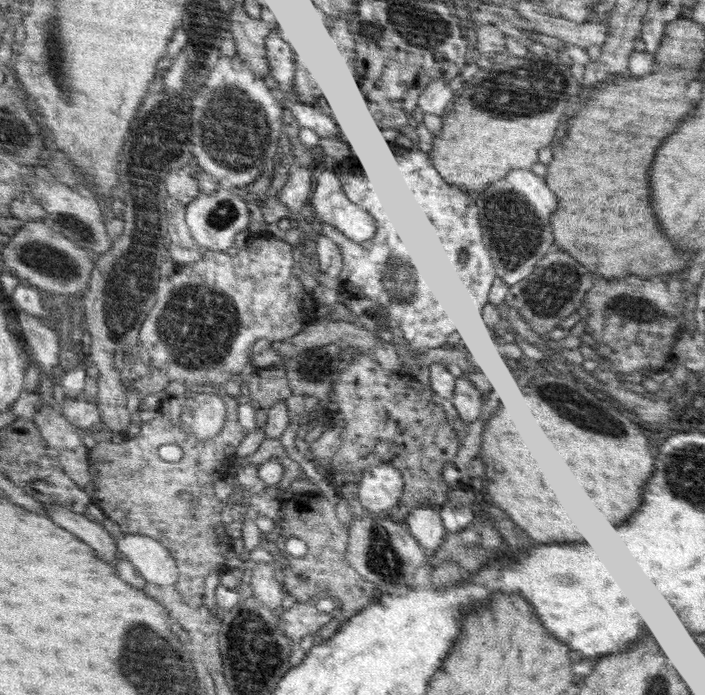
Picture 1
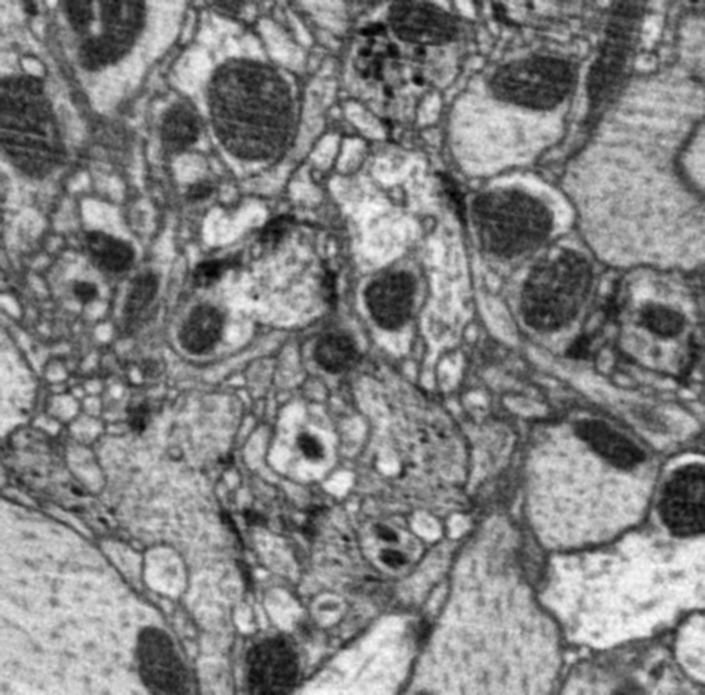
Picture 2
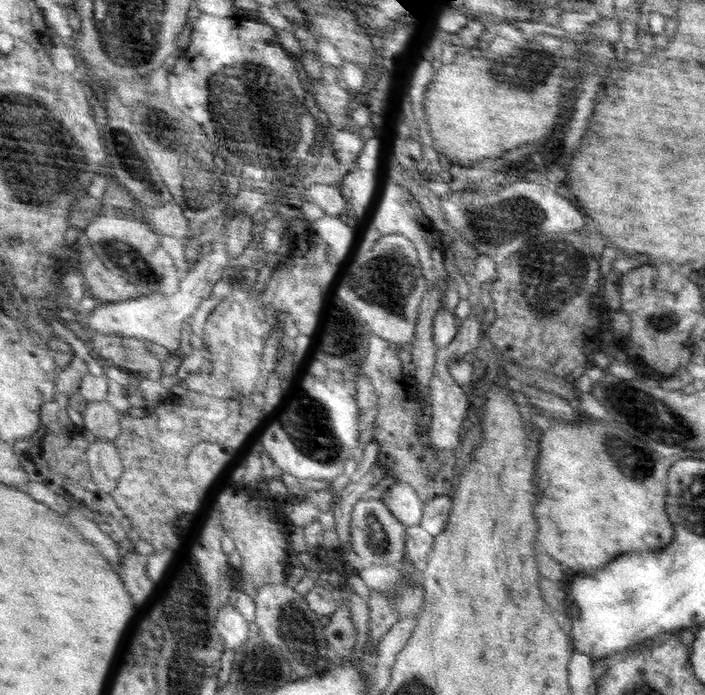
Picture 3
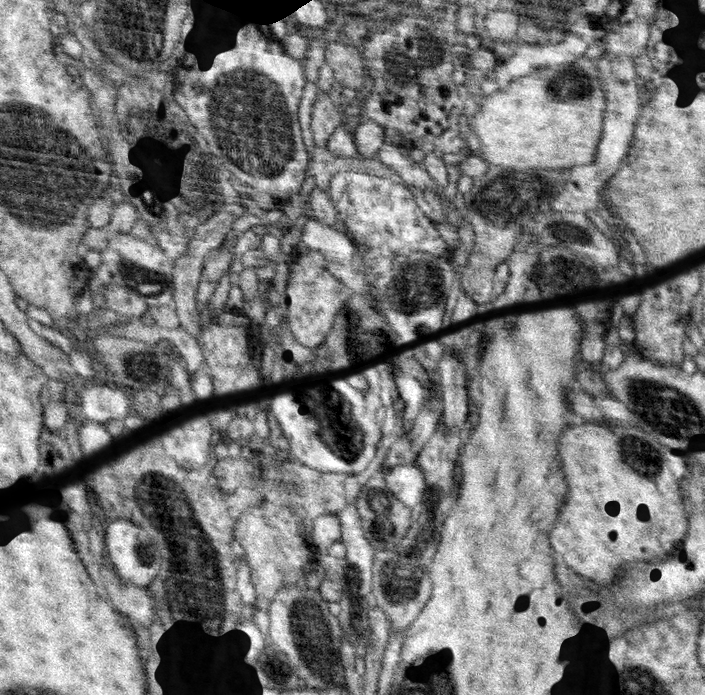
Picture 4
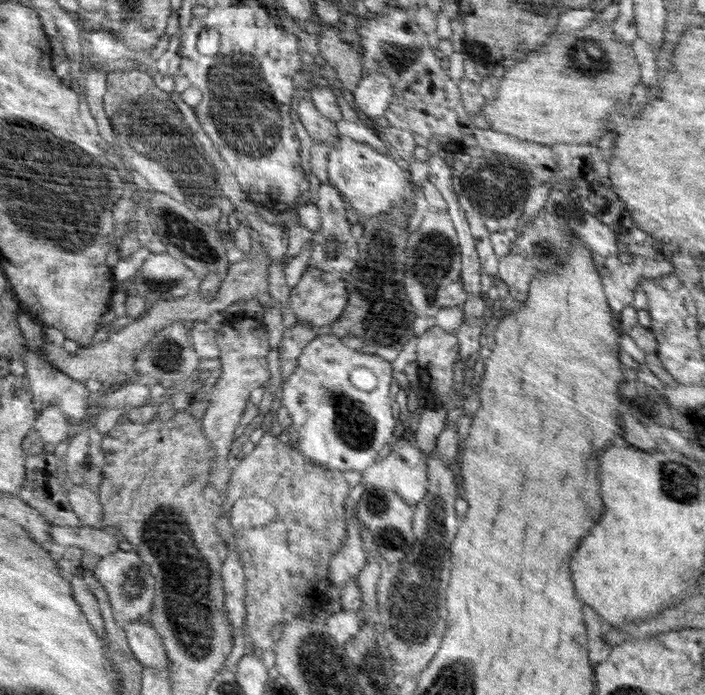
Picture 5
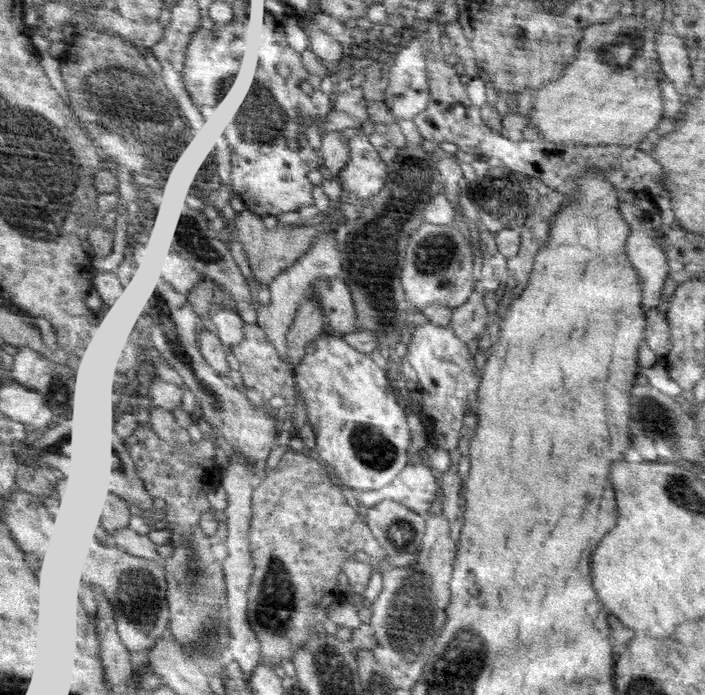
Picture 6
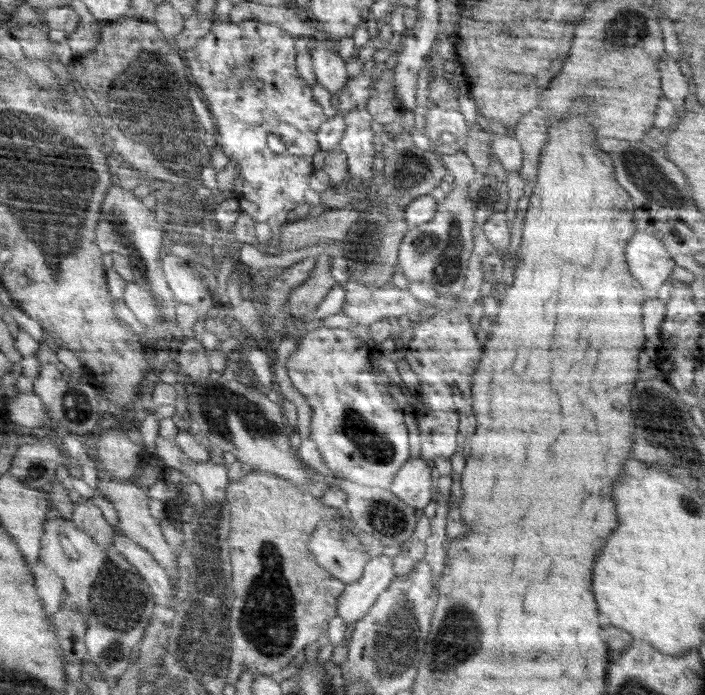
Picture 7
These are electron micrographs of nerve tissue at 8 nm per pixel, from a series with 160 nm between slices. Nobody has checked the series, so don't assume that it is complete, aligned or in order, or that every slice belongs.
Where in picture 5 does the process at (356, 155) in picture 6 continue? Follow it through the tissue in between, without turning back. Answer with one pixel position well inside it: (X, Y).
(369, 183)

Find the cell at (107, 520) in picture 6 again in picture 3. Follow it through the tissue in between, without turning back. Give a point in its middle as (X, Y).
(106, 470)

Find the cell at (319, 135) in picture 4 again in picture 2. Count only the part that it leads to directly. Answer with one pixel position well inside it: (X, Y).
(280, 45)

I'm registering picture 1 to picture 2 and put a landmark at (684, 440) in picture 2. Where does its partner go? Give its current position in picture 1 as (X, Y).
(682, 425)

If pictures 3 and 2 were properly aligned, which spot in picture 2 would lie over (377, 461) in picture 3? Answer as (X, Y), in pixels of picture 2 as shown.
(390, 479)

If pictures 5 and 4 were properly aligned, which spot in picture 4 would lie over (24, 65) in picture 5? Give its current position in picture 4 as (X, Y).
(30, 49)

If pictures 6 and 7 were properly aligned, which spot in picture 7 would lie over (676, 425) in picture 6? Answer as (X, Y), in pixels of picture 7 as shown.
(664, 421)

